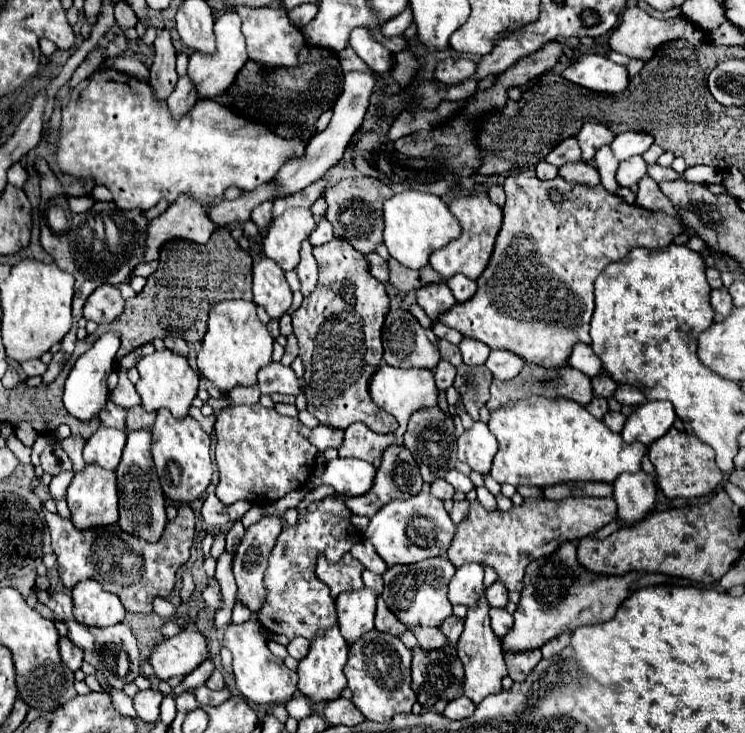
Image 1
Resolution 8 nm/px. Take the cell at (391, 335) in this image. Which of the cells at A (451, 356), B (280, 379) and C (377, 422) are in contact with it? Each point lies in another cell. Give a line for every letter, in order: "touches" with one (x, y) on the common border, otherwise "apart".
A: touches (438, 348)
B: apart
C: touches (381, 335)

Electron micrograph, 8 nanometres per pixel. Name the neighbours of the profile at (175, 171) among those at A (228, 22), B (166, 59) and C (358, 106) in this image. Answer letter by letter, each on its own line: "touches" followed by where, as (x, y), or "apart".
A: touches (205, 99)
B: touches (154, 95)
C: touches (289, 160)

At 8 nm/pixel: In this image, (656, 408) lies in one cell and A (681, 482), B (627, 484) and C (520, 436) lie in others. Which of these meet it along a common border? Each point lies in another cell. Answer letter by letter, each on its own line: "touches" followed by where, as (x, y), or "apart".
A: touches (660, 437)
B: apart
C: touches (633, 442)

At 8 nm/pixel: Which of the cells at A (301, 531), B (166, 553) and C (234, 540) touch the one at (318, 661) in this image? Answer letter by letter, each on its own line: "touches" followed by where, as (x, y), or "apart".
A: touches (324, 633)
B: apart
C: apart

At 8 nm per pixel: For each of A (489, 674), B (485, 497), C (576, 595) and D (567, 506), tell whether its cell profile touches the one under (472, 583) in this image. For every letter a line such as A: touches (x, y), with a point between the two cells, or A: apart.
A: touches (478, 603)
B: apart
C: apart
D: touches (472, 562)

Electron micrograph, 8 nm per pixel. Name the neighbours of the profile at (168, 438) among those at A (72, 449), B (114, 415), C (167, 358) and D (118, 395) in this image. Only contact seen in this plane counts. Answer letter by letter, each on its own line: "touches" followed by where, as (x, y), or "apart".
A: apart
B: apart
C: touches (171, 413)
D: apart

